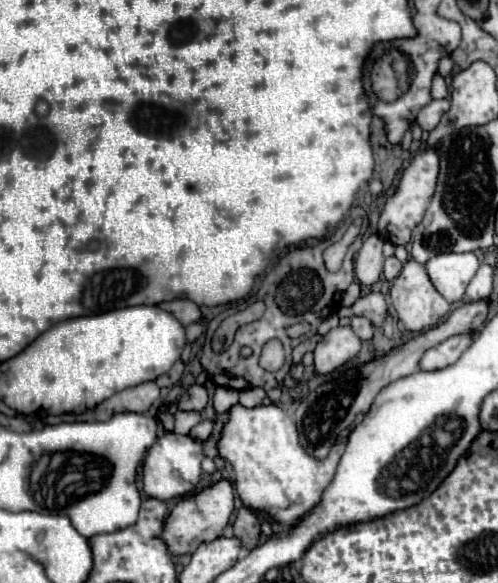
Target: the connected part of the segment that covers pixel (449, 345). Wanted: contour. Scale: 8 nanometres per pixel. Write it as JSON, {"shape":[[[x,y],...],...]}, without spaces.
{"shape":[[[467,332],[467,334],[451,336],[445,342],[441,342],[439,346],[429,348],[419,362],[421,370],[439,370],[439,368],[445,368],[445,366],[457,362],[459,356],[471,346],[471,342],[473,342],[473,332]]]}

